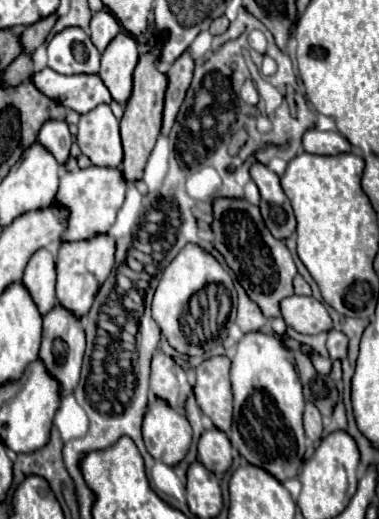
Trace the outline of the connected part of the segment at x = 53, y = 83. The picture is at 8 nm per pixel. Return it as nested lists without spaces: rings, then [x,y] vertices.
[[[43,68],[33,74],[33,82],[37,82],[37,88],[43,94],[49,94],[55,102],[61,102],[63,106],[87,114],[99,104],[111,104],[111,92],[103,84],[103,80],[93,74],[75,74],[75,76],[65,76],[59,74],[51,68]]]

